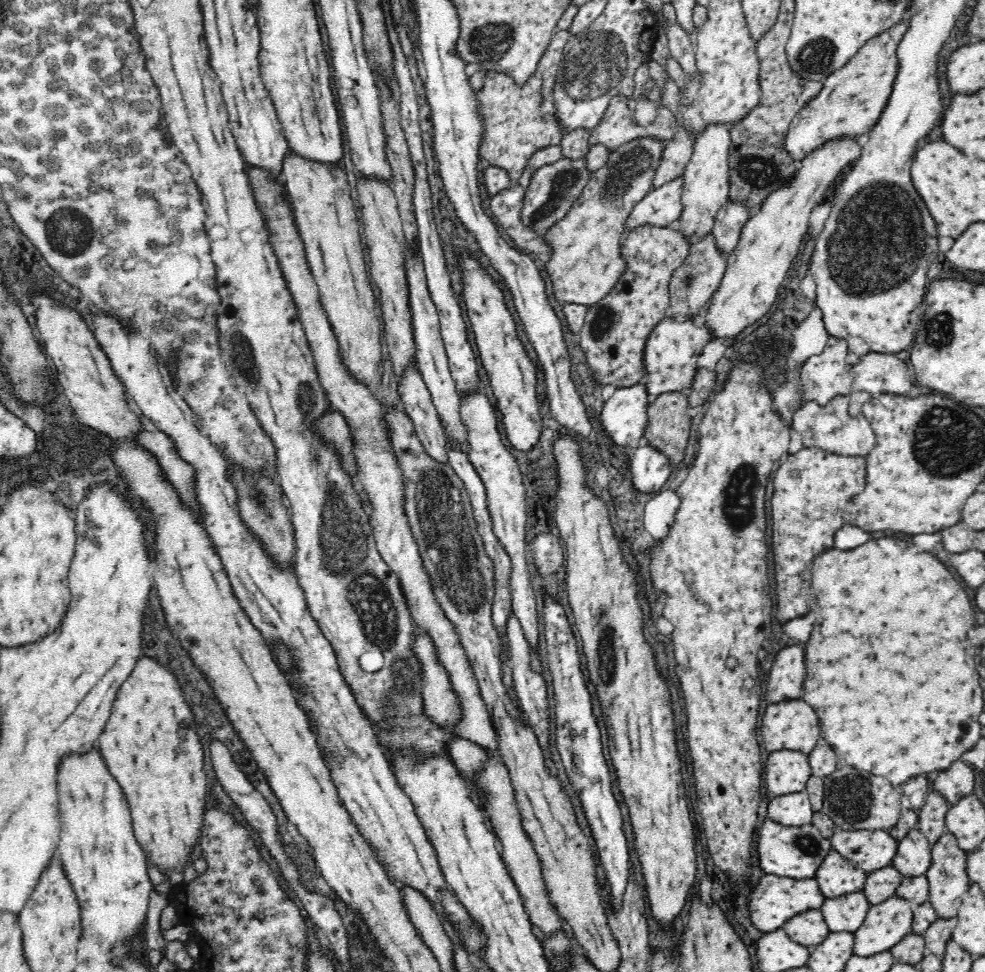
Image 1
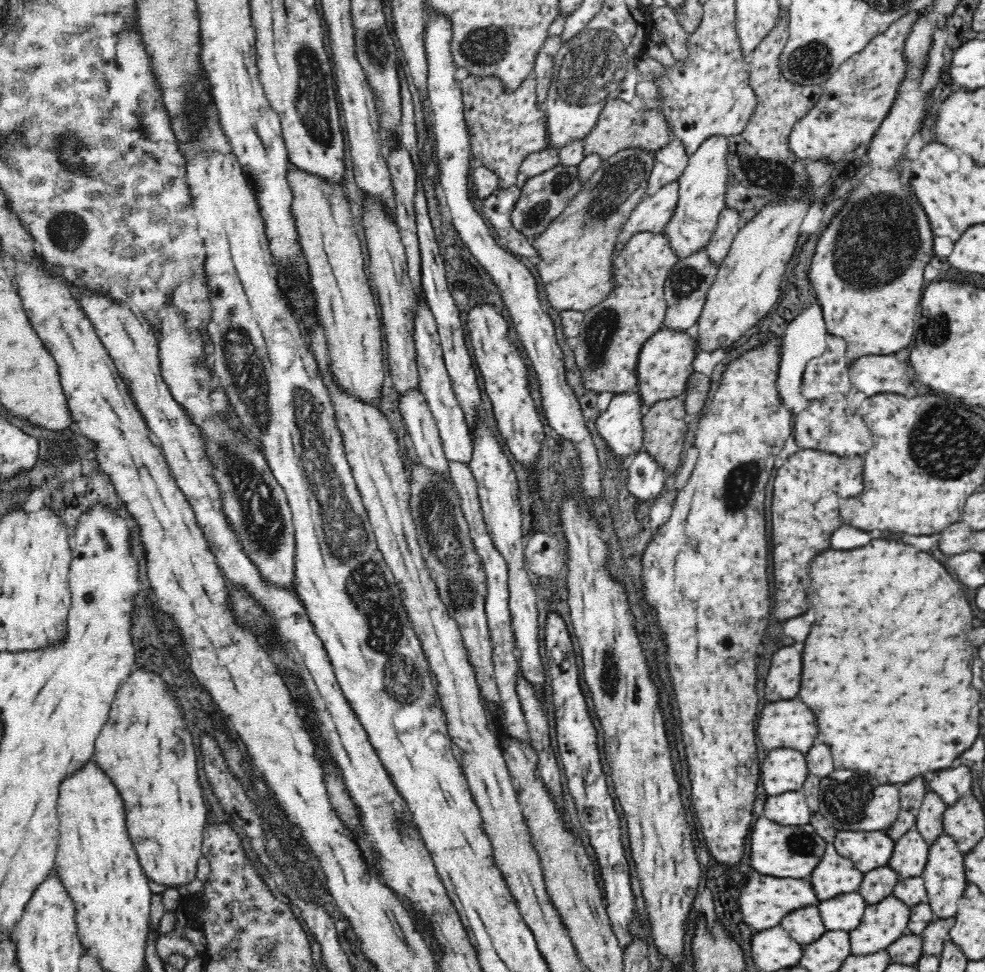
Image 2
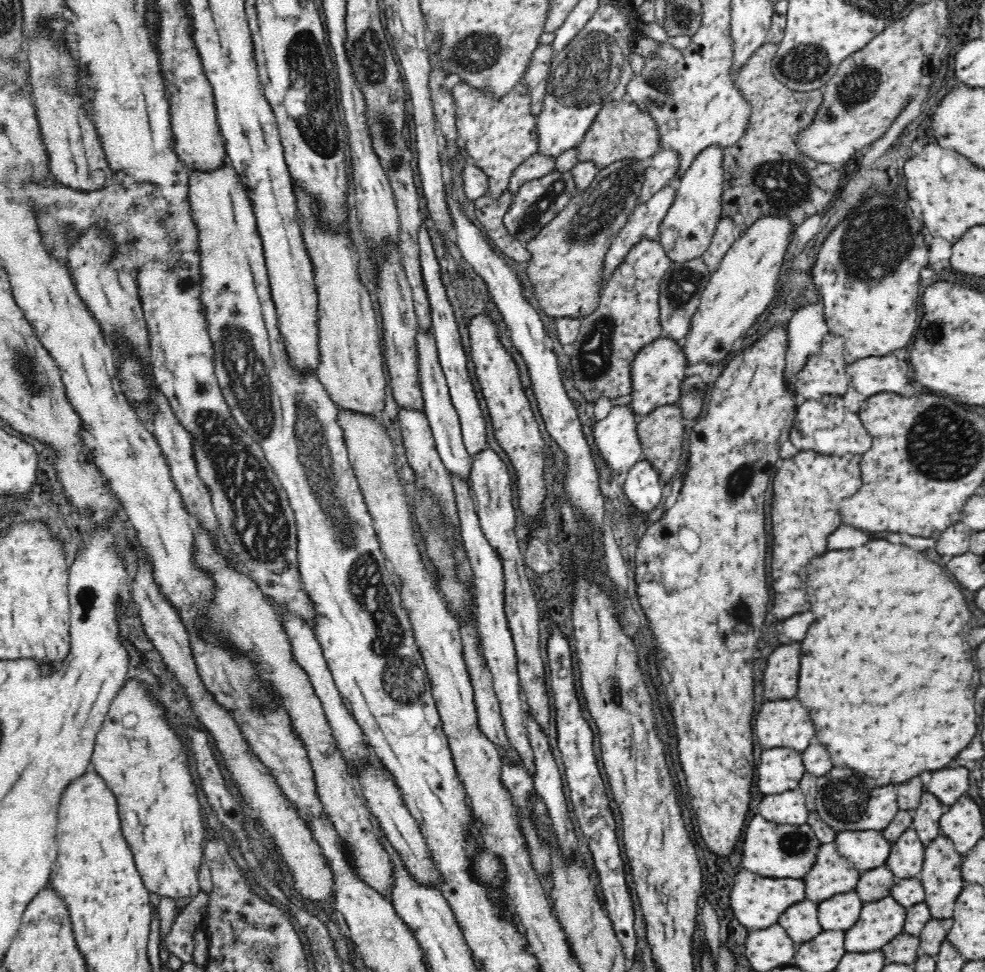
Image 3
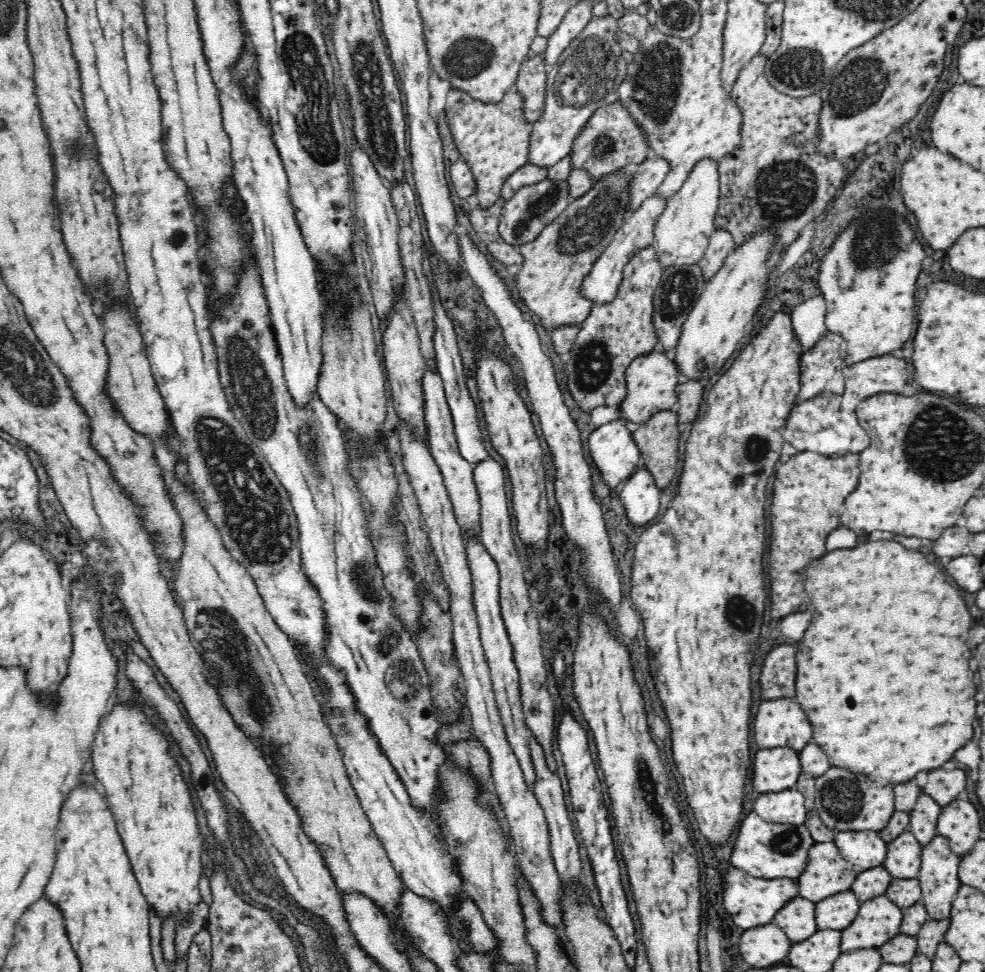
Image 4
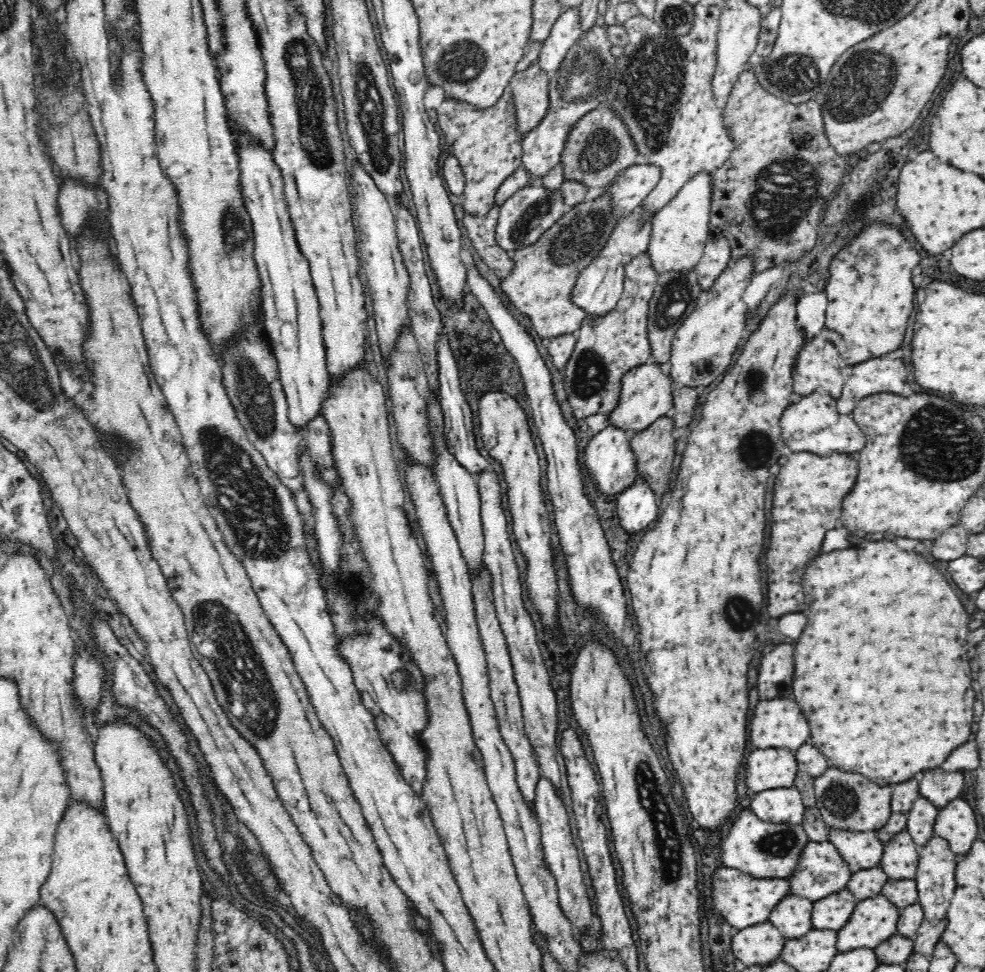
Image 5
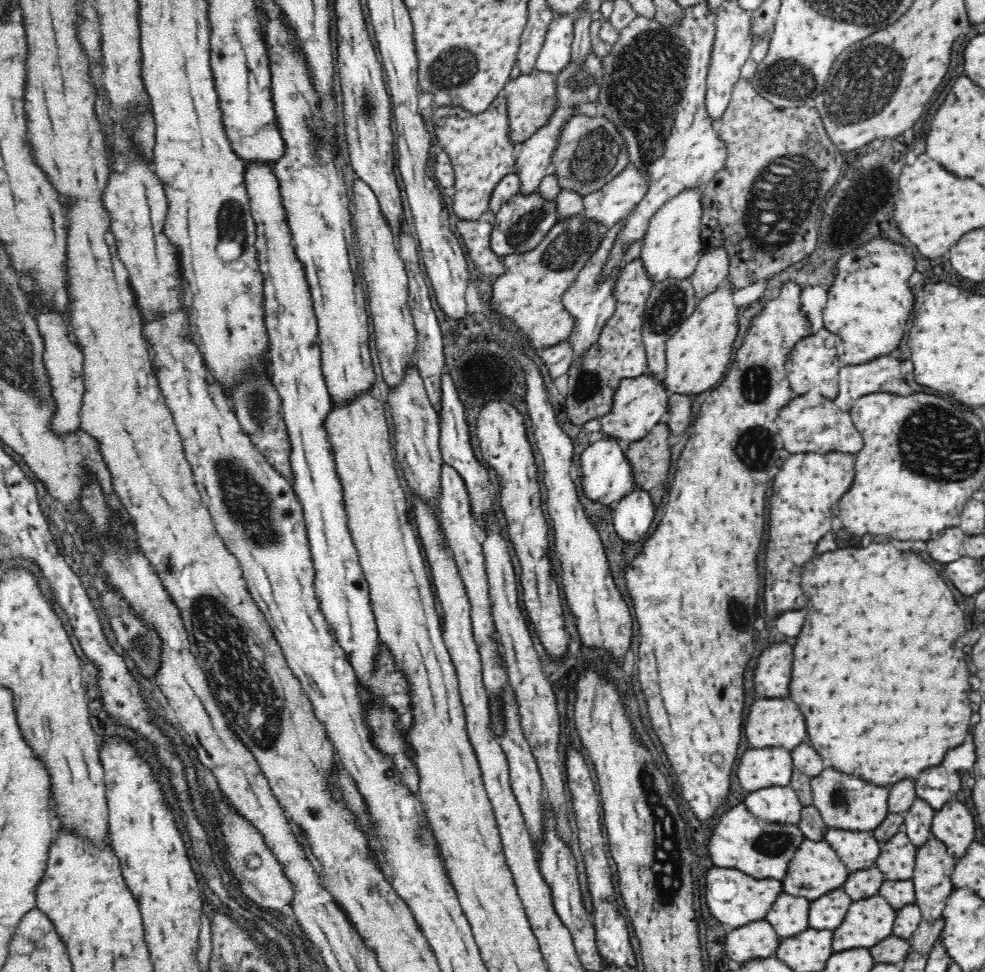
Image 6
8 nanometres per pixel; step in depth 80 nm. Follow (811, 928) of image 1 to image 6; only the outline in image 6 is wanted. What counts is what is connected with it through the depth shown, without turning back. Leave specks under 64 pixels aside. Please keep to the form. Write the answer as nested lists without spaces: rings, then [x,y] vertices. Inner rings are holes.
[[[778,894],[776,902],[773,902],[762,920],[774,927],[780,939],[794,936],[808,929],[808,906],[810,902],[806,898]]]

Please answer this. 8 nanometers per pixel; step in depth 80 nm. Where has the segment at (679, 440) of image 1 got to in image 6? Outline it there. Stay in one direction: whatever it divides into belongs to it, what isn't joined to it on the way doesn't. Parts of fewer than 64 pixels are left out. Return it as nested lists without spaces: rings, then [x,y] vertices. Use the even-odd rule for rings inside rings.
[[[660,422],[641,441],[631,442],[625,452],[633,476],[633,490],[642,489],[655,508],[666,493],[670,472],[670,431]]]

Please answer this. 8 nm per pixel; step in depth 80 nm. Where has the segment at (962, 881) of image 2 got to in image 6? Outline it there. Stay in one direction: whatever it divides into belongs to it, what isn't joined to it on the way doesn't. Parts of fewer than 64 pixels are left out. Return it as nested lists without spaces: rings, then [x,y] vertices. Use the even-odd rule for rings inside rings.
[[[934,836],[917,847],[914,874],[914,904],[920,906],[924,920],[934,922],[944,912],[946,898],[952,894],[954,885],[950,876],[954,872],[954,858],[946,846]]]

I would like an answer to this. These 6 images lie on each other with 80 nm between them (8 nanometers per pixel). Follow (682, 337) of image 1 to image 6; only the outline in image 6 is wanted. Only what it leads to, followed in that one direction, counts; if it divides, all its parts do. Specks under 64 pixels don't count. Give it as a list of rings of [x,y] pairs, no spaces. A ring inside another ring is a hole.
[[[646,373],[636,378],[621,380],[613,394],[610,412],[598,419],[601,434],[603,437],[629,444],[641,441],[654,426],[664,421],[669,395],[656,377]]]

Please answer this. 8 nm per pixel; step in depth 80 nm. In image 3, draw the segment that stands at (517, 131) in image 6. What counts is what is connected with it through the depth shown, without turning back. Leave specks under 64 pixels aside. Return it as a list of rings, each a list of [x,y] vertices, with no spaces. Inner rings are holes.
[[[538,45],[534,50],[526,72],[522,76],[522,83],[528,85],[530,91],[530,113],[536,118],[543,109],[547,85],[550,79],[550,66],[554,56],[552,56],[552,45]]]

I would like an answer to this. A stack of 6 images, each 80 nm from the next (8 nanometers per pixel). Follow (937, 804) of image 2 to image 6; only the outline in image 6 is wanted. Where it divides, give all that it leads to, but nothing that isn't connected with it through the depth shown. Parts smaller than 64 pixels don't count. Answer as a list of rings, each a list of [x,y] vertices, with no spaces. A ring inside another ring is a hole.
[[[916,800],[910,810],[906,812],[906,830],[908,839],[915,847],[922,846],[924,842],[928,842],[928,838],[932,836],[930,832],[930,824],[932,818],[935,816],[935,809],[933,809],[925,800]]]

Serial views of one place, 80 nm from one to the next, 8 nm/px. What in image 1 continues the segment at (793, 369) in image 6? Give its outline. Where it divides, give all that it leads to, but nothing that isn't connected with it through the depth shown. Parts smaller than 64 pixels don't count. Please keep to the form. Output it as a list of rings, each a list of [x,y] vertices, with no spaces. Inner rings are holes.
[[[830,338],[828,346],[822,354],[811,356],[801,368],[800,385],[806,401],[816,401],[822,406],[828,404],[836,396],[848,396],[852,393],[852,378],[848,374],[848,346],[844,340]]]

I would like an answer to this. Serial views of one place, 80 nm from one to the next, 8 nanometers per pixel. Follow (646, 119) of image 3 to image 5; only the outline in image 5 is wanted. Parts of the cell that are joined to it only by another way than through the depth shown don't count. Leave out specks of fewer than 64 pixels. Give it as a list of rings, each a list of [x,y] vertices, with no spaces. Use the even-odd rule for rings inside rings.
[[[612,109],[594,110],[578,118],[570,128],[564,150],[560,154],[564,181],[576,181],[586,190],[608,186],[618,174],[636,164],[636,147],[628,133],[628,127]]]

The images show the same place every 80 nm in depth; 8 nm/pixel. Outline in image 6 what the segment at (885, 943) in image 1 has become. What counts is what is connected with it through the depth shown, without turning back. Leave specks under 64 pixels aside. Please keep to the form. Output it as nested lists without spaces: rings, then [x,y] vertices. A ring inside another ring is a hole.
[[[874,895],[854,902],[842,926],[832,932],[832,950],[864,948],[878,944],[892,935],[897,910],[883,896]]]

